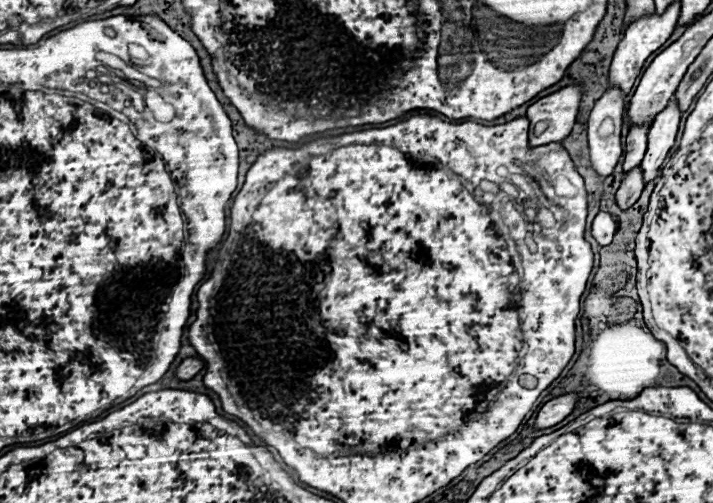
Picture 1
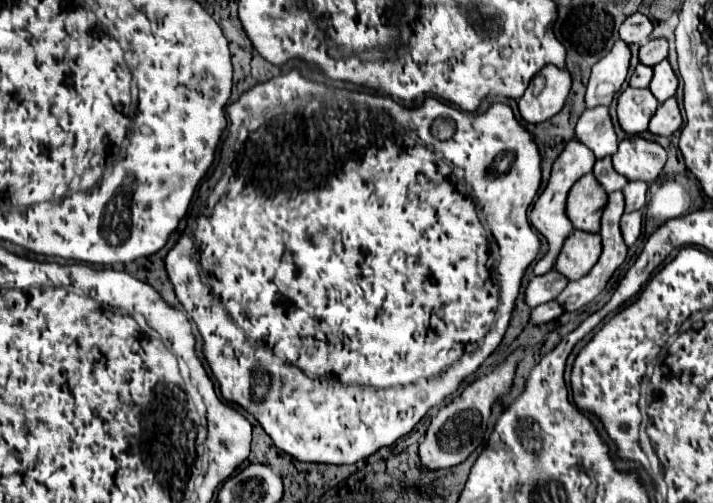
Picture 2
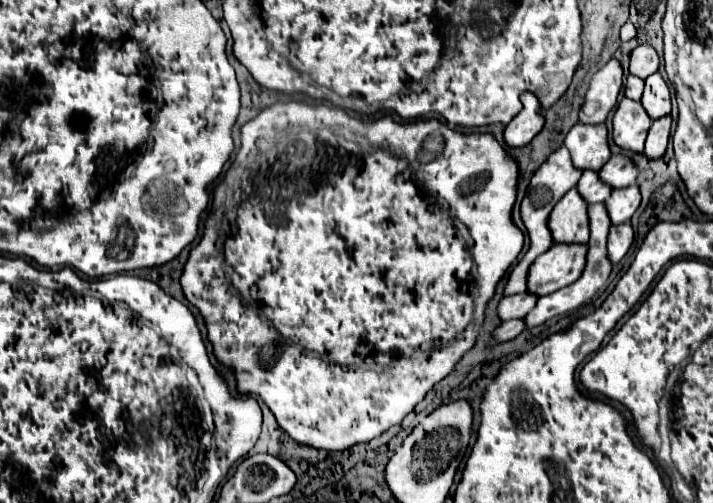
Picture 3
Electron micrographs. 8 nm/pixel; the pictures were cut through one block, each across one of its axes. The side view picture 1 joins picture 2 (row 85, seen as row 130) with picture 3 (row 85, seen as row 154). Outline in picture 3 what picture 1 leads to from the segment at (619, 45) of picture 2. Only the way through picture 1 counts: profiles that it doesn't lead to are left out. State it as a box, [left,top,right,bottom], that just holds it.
[580,58,622,124]

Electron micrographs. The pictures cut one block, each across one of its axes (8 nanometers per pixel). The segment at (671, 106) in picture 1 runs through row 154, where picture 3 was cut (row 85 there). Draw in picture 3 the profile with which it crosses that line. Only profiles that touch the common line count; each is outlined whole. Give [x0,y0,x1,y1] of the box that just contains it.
[640,72,670,120]

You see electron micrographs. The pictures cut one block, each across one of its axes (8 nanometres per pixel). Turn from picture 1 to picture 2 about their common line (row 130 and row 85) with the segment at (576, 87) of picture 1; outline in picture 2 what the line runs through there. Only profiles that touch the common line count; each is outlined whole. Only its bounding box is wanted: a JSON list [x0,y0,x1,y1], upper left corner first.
[518,64,572,124]

